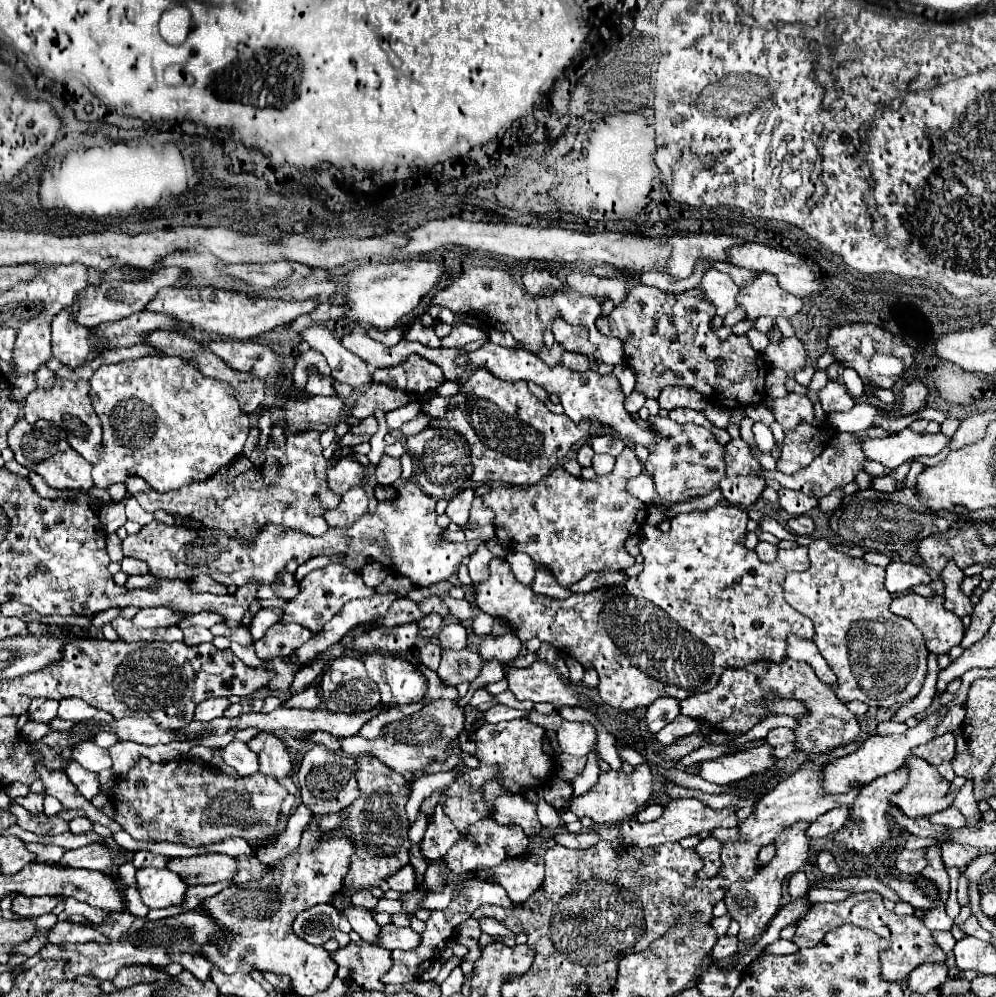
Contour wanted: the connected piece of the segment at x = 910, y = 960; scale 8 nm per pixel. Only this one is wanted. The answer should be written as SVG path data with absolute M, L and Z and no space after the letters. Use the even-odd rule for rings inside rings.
M857 893L847 897L841 903L815 903L809 907L807 915L797 921L797 931L793 943L797 947L815 947L829 931L841 927L843 923L857 925L861 929L869 929L881 939L889 941L887 951L881 951L881 979L883 981L903 981L913 969L923 963L945 963L947 953L935 943L933 933L925 929L923 921L913 915L897 915L895 911L885 909L883 897L879 893Z

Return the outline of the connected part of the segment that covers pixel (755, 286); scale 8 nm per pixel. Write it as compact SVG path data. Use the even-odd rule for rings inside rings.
M761 273L751 285L739 289L737 305L745 311L745 319L757 319L761 315L789 319L801 309L803 303L799 297L785 293L773 275Z

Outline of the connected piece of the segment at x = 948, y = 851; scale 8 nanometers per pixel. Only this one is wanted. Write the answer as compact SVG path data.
M945 841L941 847L941 857L945 867L967 867L975 857L979 855L979 849L973 845L953 845L951 841Z

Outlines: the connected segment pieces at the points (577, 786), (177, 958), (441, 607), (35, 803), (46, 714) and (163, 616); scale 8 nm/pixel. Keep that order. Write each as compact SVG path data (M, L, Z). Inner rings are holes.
M593 751L593 753L587 757L587 764L585 769L583 769L583 773L571 781L571 787L573 787L573 795L571 795L571 799L567 801L567 805L565 805L563 809L557 809L559 817L561 817L565 811L569 811L569 805L571 805L571 801L573 801L575 797L583 795L585 791L589 791L589 789L591 789L591 787L597 783L601 769L597 767L597 761L595 761L595 759L597 759L597 751Z
M177 953L173 955L173 963L179 963L183 965L187 971L191 971L197 979L201 981L207 981L211 979L209 973L213 969L213 963L209 959L205 959L203 955L189 955L189 953Z
M437 595L423 599L419 605L421 605L421 609L425 609L425 613L439 613L441 617L451 617L449 607L447 607L445 601L443 601L441 597L437 597Z
M29 793L27 797L17 797L17 799L13 799L11 803L13 803L13 805L23 805L27 811L31 811L31 813L35 813L35 815L41 815L41 813L43 813L43 797L45 797L45 795Z
M47 699L35 713L29 715L29 721L37 721L37 723L47 723L57 715L57 701L55 699Z
M153 607L153 609L141 609L133 619L135 627L149 627L149 629L159 629L159 627L173 627L181 621L181 617L169 613L165 607Z

